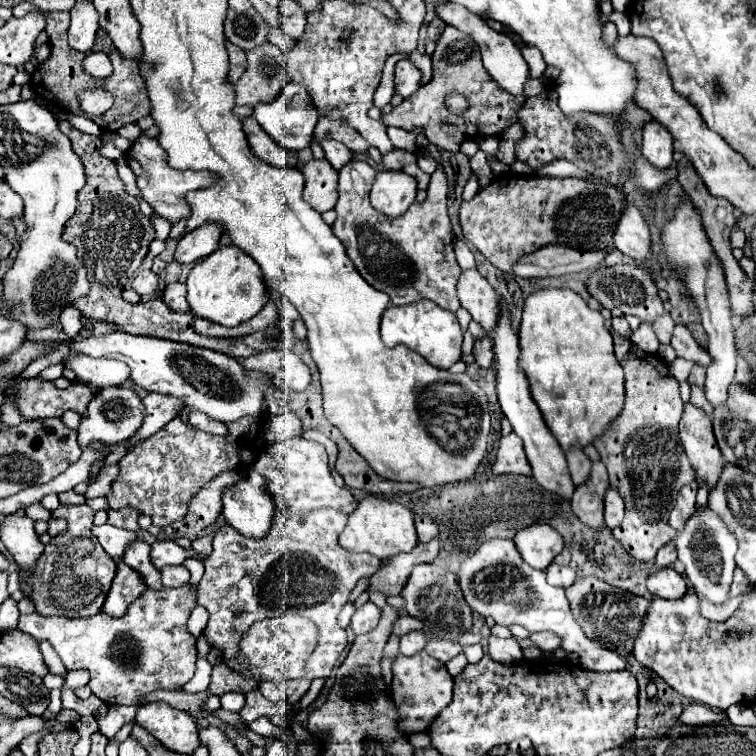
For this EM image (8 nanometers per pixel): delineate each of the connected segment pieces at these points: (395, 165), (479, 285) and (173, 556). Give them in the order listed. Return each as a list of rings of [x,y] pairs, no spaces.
[[[393,150],[393,152],[383,156],[383,164],[391,170],[401,170],[403,166],[407,166],[411,162],[417,162],[417,156],[413,152],[407,152],[407,150]]]
[[[463,270],[457,294],[461,300],[461,306],[467,308],[487,334],[495,332],[495,324],[499,320],[499,294],[493,290],[493,286],[475,270]]]
[[[157,540],[151,546],[151,560],[155,568],[163,566],[181,566],[189,558],[187,550],[177,546],[173,540]]]

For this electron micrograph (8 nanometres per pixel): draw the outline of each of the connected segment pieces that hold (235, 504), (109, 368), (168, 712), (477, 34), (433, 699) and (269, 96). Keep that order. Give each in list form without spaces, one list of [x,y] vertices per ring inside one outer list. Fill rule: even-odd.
[[[255,470],[245,472],[241,482],[223,496],[225,522],[245,538],[259,540],[267,536],[273,512],[271,496],[263,496],[263,476]]]
[[[75,356],[73,360],[65,362],[65,368],[73,368],[79,380],[91,382],[99,388],[121,386],[125,380],[129,380],[129,374],[131,374],[127,364],[123,362],[99,360],[91,356]]]
[[[165,702],[139,706],[135,720],[171,752],[193,754],[199,746],[199,730],[195,720],[187,712],[181,712]]]
[[[439,2],[439,4],[435,6],[435,12],[437,12],[437,16],[439,16],[441,20],[445,20],[445,24],[449,24],[449,26],[453,26],[453,28],[465,32],[465,34],[469,34],[469,36],[479,44],[485,70],[491,74],[491,78],[493,78],[503,90],[507,90],[507,92],[511,92],[511,94],[515,94],[515,96],[521,96],[521,94],[523,94],[523,84],[529,80],[529,66],[527,66],[525,58],[521,56],[517,44],[515,44],[509,36],[505,36],[503,32],[495,32],[493,28],[487,26],[487,22],[485,22],[481,16],[477,16],[477,14],[469,12],[467,8],[459,6],[459,4],[453,4],[453,2]]]
[[[425,650],[413,656],[395,656],[393,658],[393,682],[391,682],[391,696],[395,702],[399,730],[405,734],[425,732],[429,730],[431,722],[439,716],[439,712],[451,702],[453,696],[453,678],[449,676],[443,662],[429,656]]]
[[[265,42],[259,48],[247,52],[247,70],[235,84],[237,106],[273,102],[285,84],[287,72],[283,52],[277,46]]]

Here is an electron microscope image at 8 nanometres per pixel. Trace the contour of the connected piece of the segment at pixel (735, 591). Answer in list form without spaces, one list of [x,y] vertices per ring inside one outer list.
[[[735,570],[735,578],[733,578],[733,584],[731,584],[731,598],[733,596],[739,596],[739,594],[745,594],[751,590],[751,582],[747,580],[747,576],[743,574],[743,570]]]

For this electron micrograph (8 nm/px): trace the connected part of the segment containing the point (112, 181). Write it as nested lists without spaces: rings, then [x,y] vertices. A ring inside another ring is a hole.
[[[61,122],[59,128],[69,136],[75,154],[81,158],[85,168],[85,186],[77,194],[77,200],[79,200],[77,212],[69,220],[63,232],[63,240],[77,246],[79,258],[83,260],[87,268],[87,278],[91,282],[91,296],[85,296],[83,300],[79,300],[75,308],[79,308],[81,314],[93,322],[101,320],[101,322],[113,324],[115,328],[119,328],[119,332],[127,332],[135,336],[155,336],[155,338],[165,338],[173,342],[185,342],[191,346],[203,346],[209,350],[229,354],[237,360],[249,358],[269,348],[279,348],[279,328],[275,326],[269,326],[261,332],[253,332],[241,338],[209,338],[209,336],[197,334],[191,328],[193,318],[189,312],[179,314],[167,308],[160,297],[155,297],[146,303],[125,302],[121,296],[123,284],[127,282],[131,274],[135,274],[141,260],[145,258],[149,244],[155,238],[153,224],[147,216],[141,214],[139,200],[125,192],[125,184],[117,176],[115,162],[99,154],[101,138],[83,134],[81,130],[73,128],[69,122]]]

